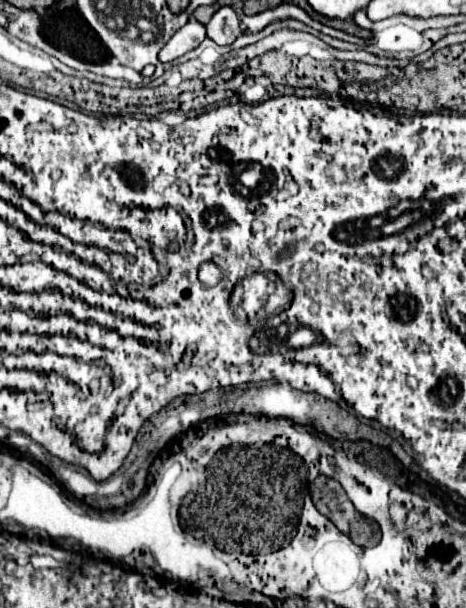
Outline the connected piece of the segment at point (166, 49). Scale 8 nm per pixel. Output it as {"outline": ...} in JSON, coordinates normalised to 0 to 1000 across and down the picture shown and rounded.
{"outline":[[[410,26],[406,36],[384,46],[371,63],[341,82],[341,102],[371,102],[388,95],[397,86],[423,79],[440,66],[440,59],[440,43]]]}

